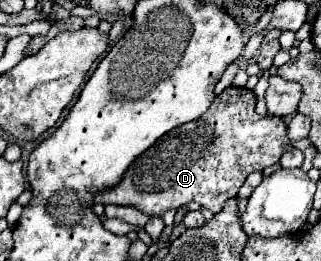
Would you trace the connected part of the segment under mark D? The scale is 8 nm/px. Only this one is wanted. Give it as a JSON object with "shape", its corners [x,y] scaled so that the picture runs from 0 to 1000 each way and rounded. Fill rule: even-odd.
{"shape":[[[717,330],[667,375],[660,406],[648,414],[648,429],[629,452],[617,452],[604,467],[579,467],[579,475],[530,498],[474,559],[474,582],[461,567],[436,605],[424,605],[424,621],[393,651],[380,697],[361,720],[305,743],[299,774],[324,782],[324,789],[330,782],[417,789],[461,828],[505,828],[511,812],[548,805],[579,774],[617,774],[673,820],[698,797],[698,774],[710,759],[729,759],[741,743],[741,728],[760,705],[773,667],[816,659],[829,636],[860,628],[872,613],[872,598],[910,567],[916,559],[903,552],[903,536],[891,521],[891,475],[879,467],[879,452],[872,444],[816,452],[810,437],[798,437],[791,352],[773,337]]]}

